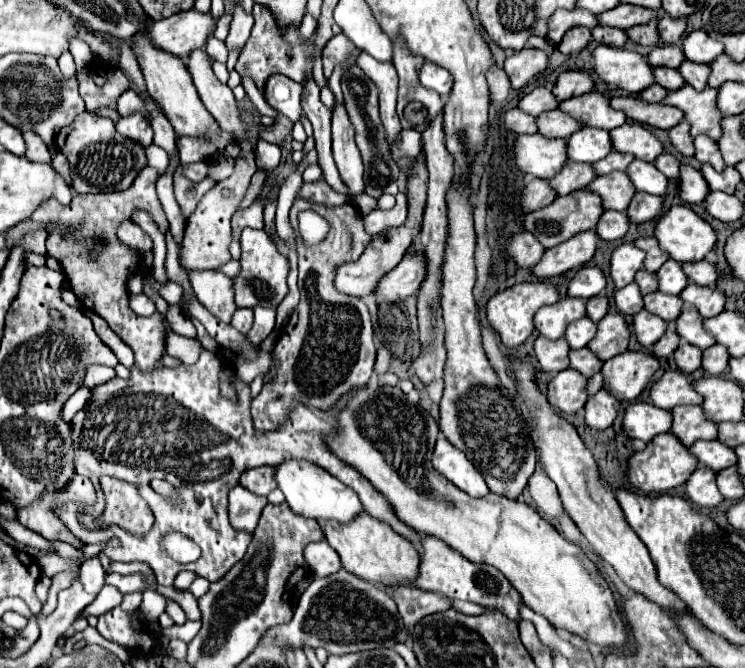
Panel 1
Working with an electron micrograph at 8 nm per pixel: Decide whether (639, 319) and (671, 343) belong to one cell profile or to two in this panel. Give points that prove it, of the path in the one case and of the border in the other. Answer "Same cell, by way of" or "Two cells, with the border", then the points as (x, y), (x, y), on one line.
Two cells, with the border (652, 352), (653, 345), (666, 333), (667, 323)

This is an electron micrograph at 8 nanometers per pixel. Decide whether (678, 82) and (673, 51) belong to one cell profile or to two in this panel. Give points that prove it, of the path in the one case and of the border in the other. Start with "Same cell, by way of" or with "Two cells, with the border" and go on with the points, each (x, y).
Two cells, with the border (653, 69), (659, 67), (678, 69)

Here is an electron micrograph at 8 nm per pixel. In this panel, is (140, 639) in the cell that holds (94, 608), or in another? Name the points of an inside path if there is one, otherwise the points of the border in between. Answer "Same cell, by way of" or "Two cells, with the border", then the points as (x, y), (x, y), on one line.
Two cells, with the border (98, 617), (102, 614), (108, 613), (112, 608), (120, 607), (123, 604), (125, 593)

